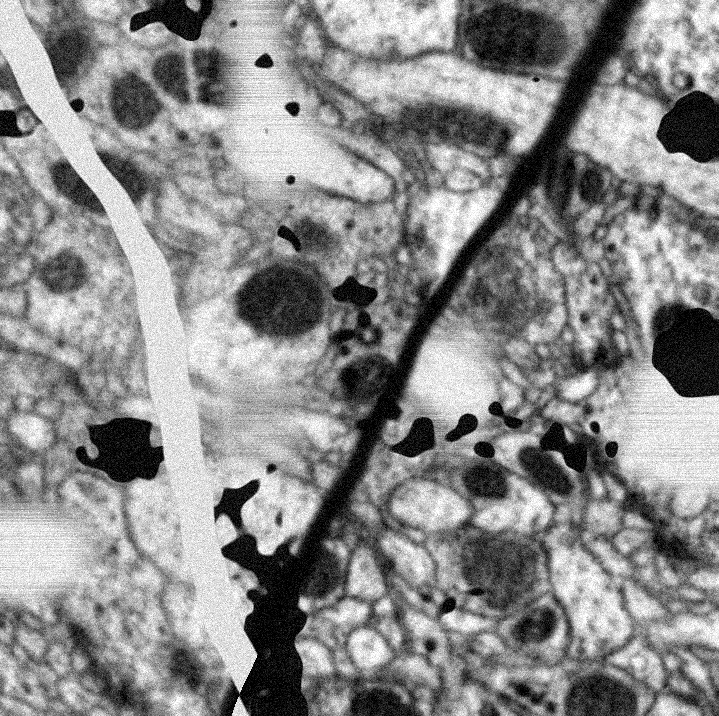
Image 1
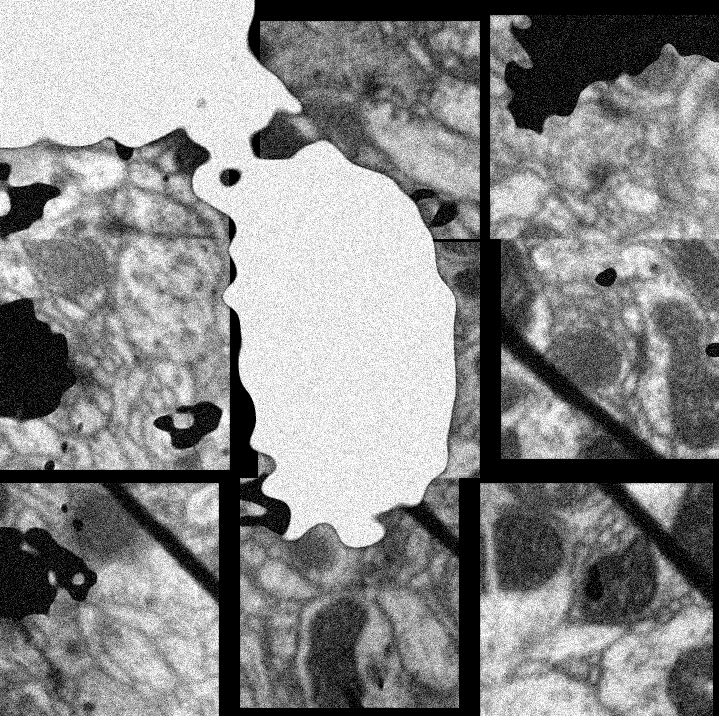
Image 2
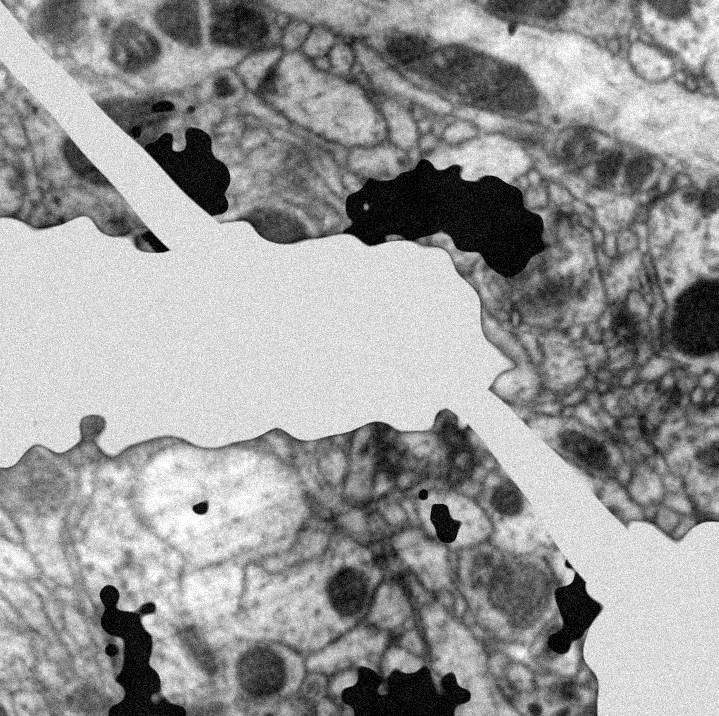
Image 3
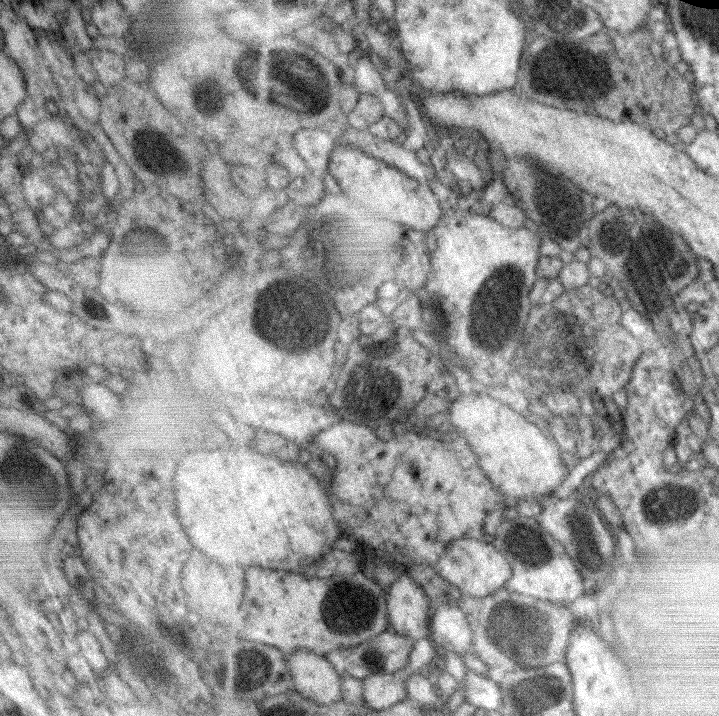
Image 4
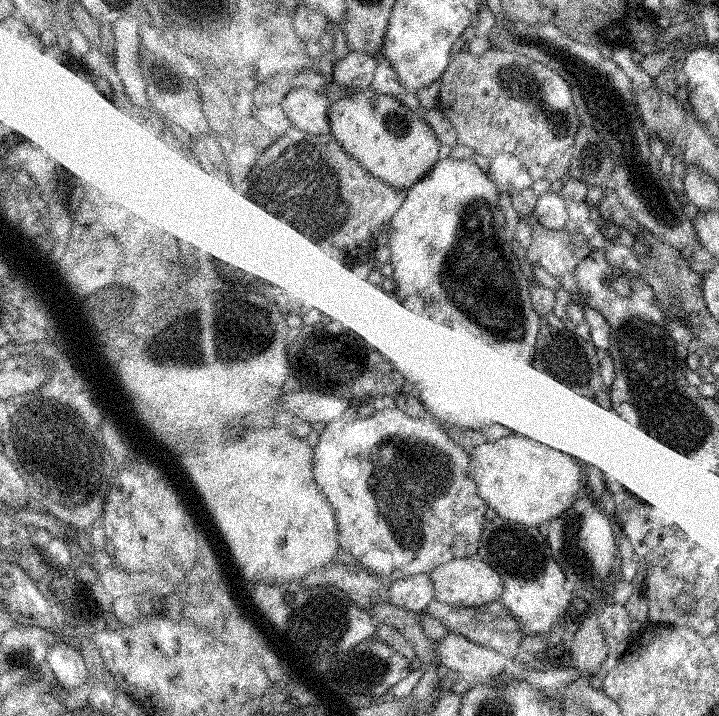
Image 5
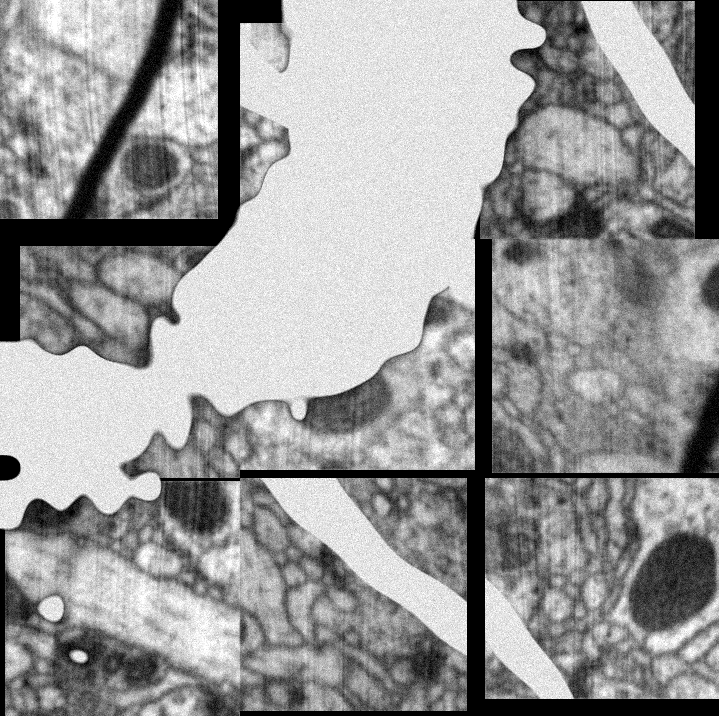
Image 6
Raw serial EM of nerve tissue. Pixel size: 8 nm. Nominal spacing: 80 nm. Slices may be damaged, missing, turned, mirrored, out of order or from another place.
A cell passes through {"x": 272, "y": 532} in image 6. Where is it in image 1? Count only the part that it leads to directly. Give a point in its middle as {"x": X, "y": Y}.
{"x": 605, "y": 518}

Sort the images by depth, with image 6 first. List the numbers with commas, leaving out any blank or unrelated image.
6, 3, 1, 4, 2, 5

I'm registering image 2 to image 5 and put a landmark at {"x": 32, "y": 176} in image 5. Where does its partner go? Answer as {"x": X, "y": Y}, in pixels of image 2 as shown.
{"x": 22, "y": 672}

